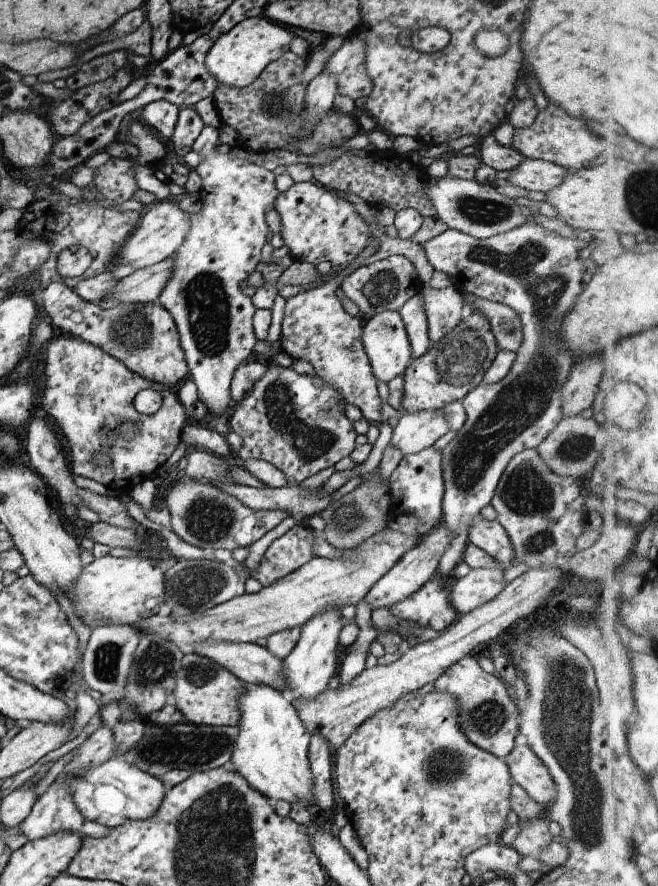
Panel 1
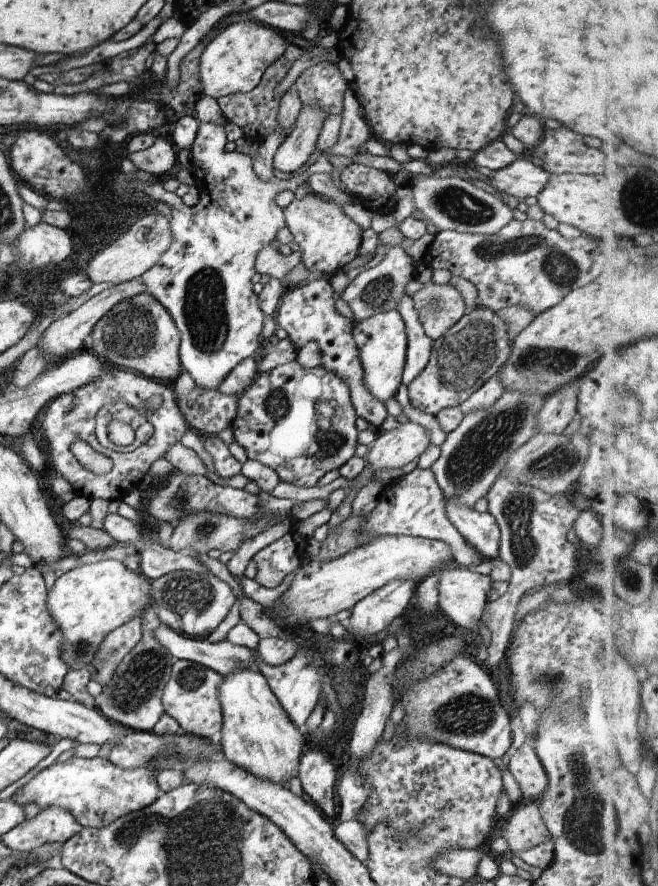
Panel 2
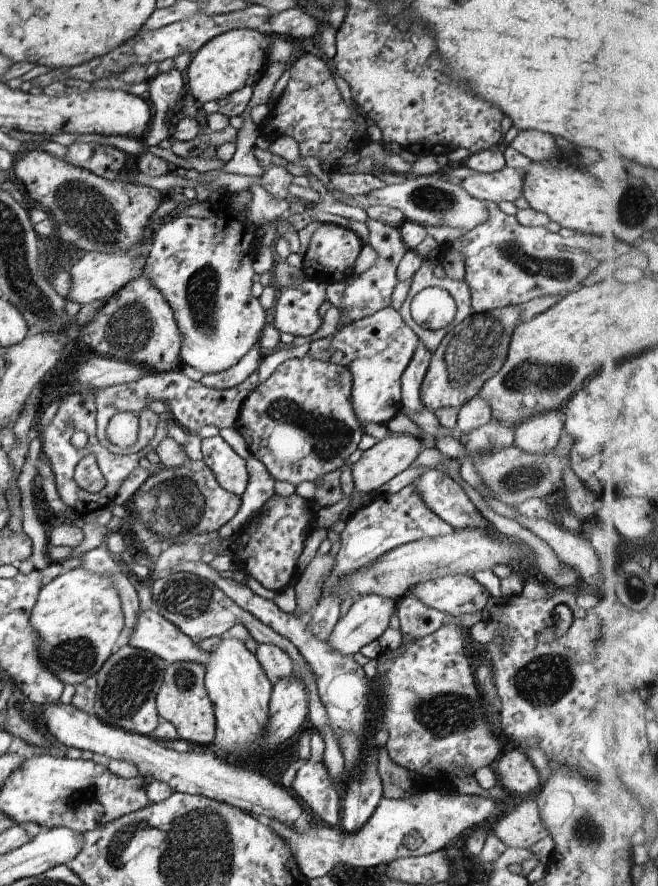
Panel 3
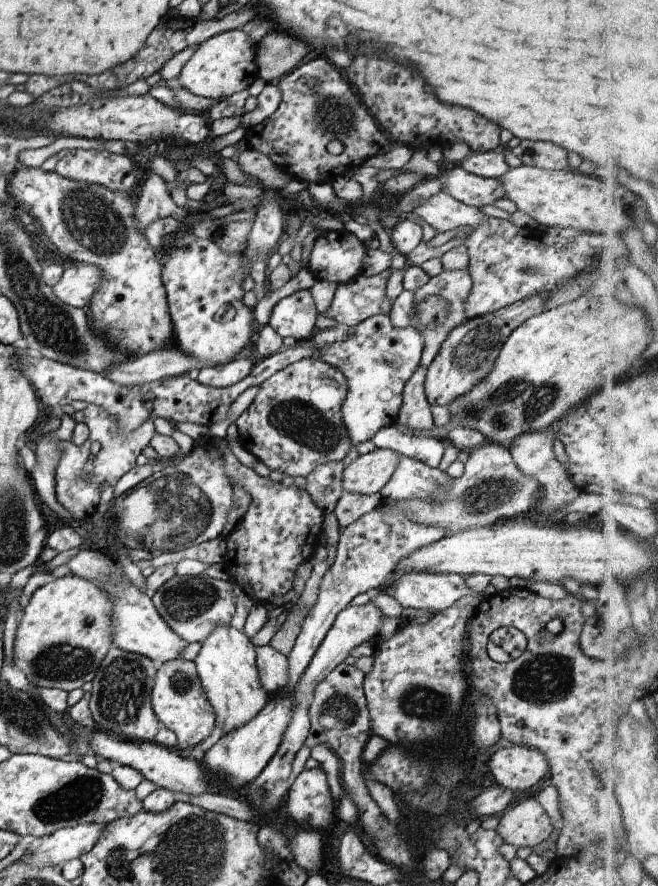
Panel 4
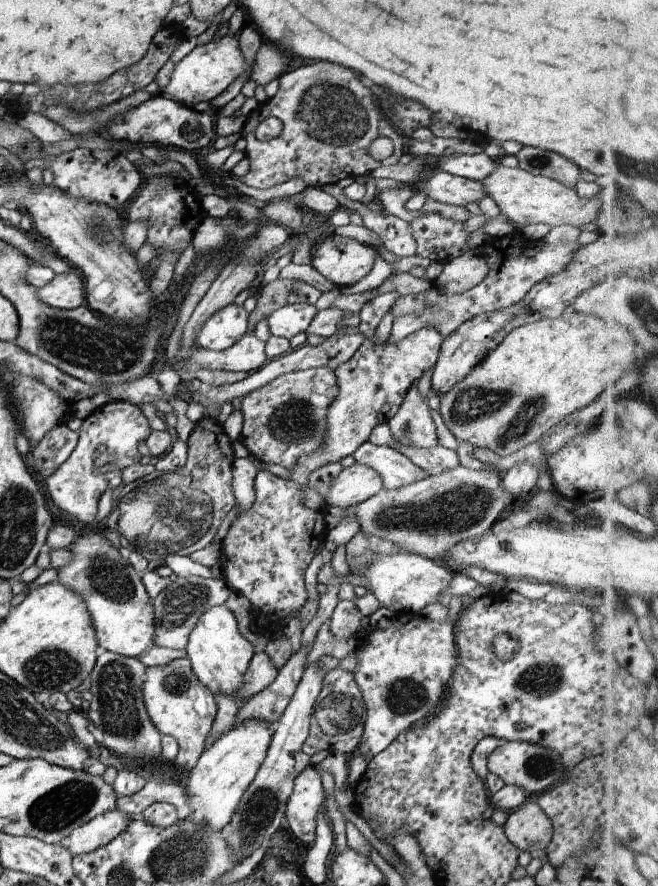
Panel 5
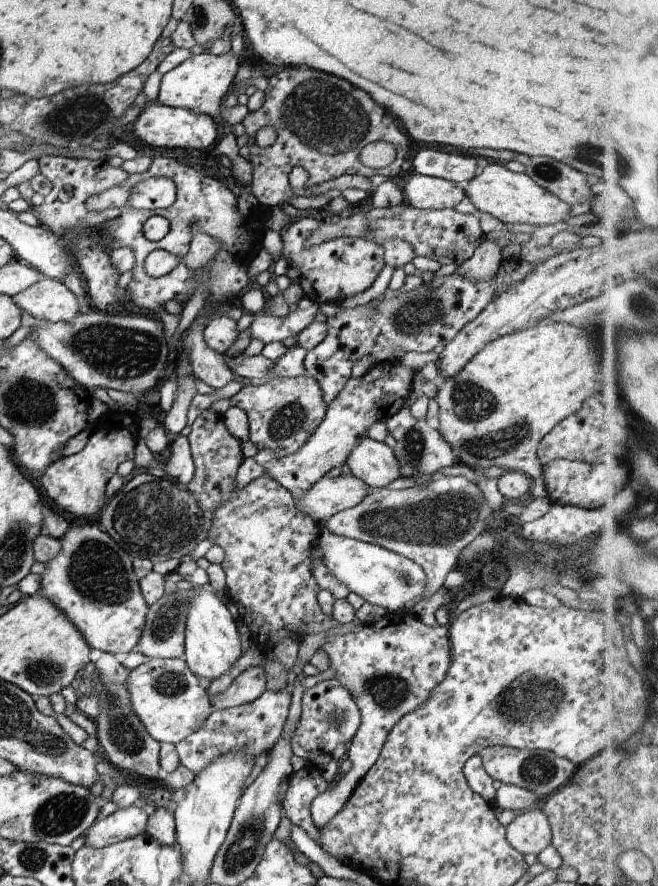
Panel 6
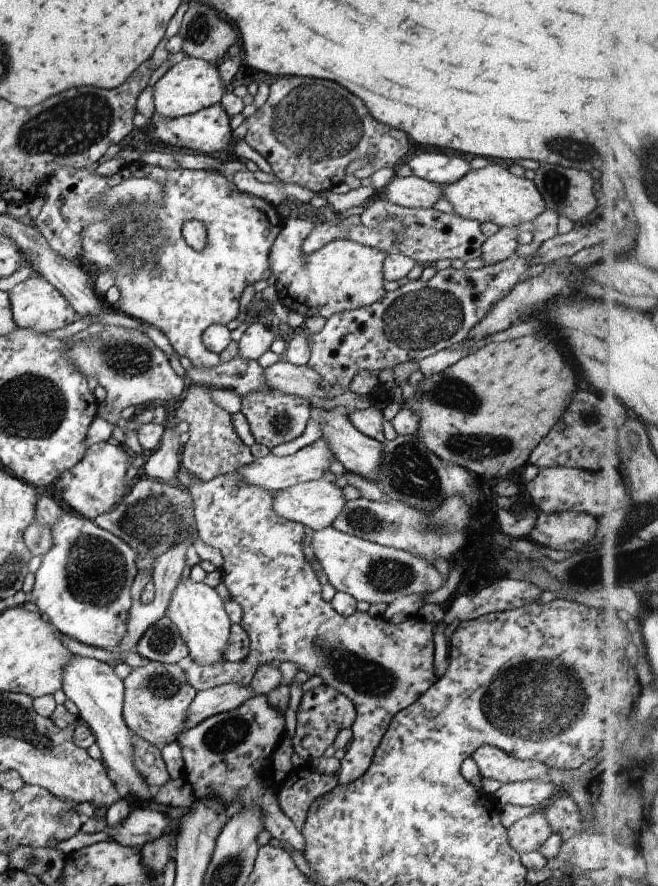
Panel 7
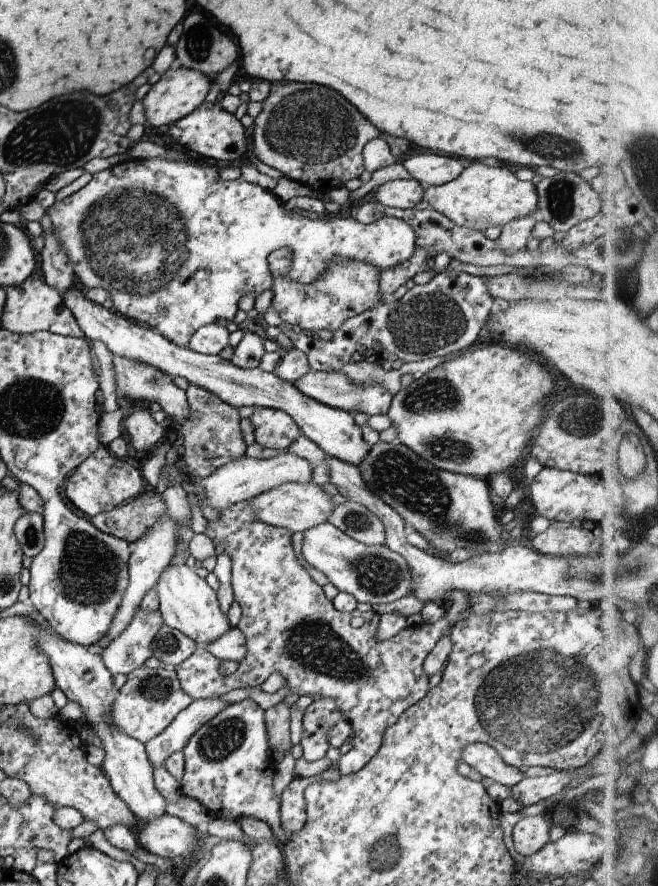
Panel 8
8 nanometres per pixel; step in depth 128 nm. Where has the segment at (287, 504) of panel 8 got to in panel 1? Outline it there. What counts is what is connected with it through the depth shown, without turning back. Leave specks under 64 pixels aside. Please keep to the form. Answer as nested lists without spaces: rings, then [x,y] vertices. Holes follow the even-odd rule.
[[[434,408],[404,414],[392,431],[390,445],[399,449],[404,456],[418,454],[430,448],[438,438],[450,430],[444,412],[445,408]]]

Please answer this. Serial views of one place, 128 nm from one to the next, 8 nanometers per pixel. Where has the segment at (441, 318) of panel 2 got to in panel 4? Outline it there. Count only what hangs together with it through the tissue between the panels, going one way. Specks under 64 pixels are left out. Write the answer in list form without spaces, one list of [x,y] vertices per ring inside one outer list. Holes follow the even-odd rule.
[[[466,268],[465,270],[443,270],[443,272],[438,274],[438,276],[430,278],[430,280],[426,282],[426,286],[422,286],[420,290],[416,290],[414,292],[414,301],[416,304],[420,301],[426,300],[428,296],[438,296],[438,298],[446,300],[450,305],[450,312],[448,312],[446,320],[444,320],[442,325],[436,325],[435,328],[424,326],[422,322],[415,318],[415,315],[410,316],[411,327],[419,330],[420,334],[422,334],[422,338],[424,338],[424,352],[422,352],[420,362],[420,366],[424,368],[424,372],[428,370],[428,366],[432,364],[432,360],[436,358],[436,354],[438,354],[442,342],[446,340],[448,332],[450,332],[454,326],[458,326],[458,324],[465,322],[466,314],[464,314],[464,302],[466,302],[466,298],[468,298],[468,294],[470,294],[470,290],[472,290],[472,288],[472,276],[470,276],[470,272],[468,272],[468,268]]]

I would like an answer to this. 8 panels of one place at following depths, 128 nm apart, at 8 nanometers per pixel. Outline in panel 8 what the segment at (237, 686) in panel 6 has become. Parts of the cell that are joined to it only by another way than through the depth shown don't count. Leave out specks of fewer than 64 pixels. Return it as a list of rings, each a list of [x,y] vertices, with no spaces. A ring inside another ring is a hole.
[[[221,696],[194,699],[176,715],[164,732],[145,743],[151,764],[162,765],[172,752],[183,750],[187,740],[190,740],[190,737],[202,724],[214,718],[221,710],[230,705]]]

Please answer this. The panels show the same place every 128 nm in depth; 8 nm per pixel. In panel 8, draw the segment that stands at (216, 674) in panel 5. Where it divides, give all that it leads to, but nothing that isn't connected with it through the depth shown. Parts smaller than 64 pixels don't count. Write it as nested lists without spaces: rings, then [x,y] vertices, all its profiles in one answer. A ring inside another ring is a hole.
[[[190,563],[166,567],[155,584],[155,589],[158,593],[158,609],[165,624],[195,640],[198,647],[206,649],[231,627],[227,614],[220,608],[217,592],[196,574]]]

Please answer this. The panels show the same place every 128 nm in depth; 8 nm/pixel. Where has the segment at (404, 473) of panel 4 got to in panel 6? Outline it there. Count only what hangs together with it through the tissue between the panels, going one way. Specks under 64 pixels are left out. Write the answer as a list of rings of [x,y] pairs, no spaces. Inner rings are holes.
[[[369,437],[362,438],[354,446],[346,464],[356,478],[377,489],[388,486],[400,475],[400,466],[393,448]]]

